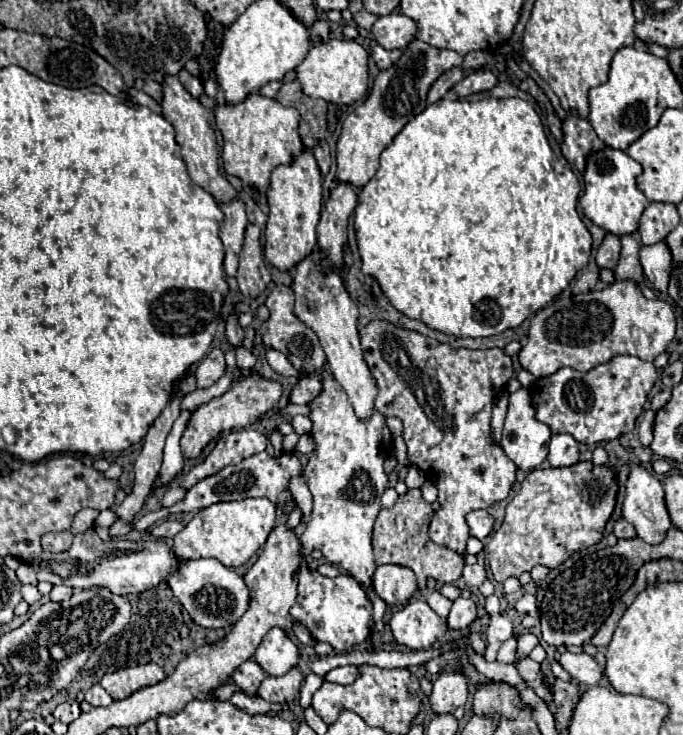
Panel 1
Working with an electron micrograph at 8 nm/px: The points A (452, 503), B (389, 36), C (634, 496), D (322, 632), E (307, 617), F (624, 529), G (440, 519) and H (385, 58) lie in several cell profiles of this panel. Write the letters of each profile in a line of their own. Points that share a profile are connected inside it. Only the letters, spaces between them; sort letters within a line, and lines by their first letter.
A G
B
C
D E
F
H

